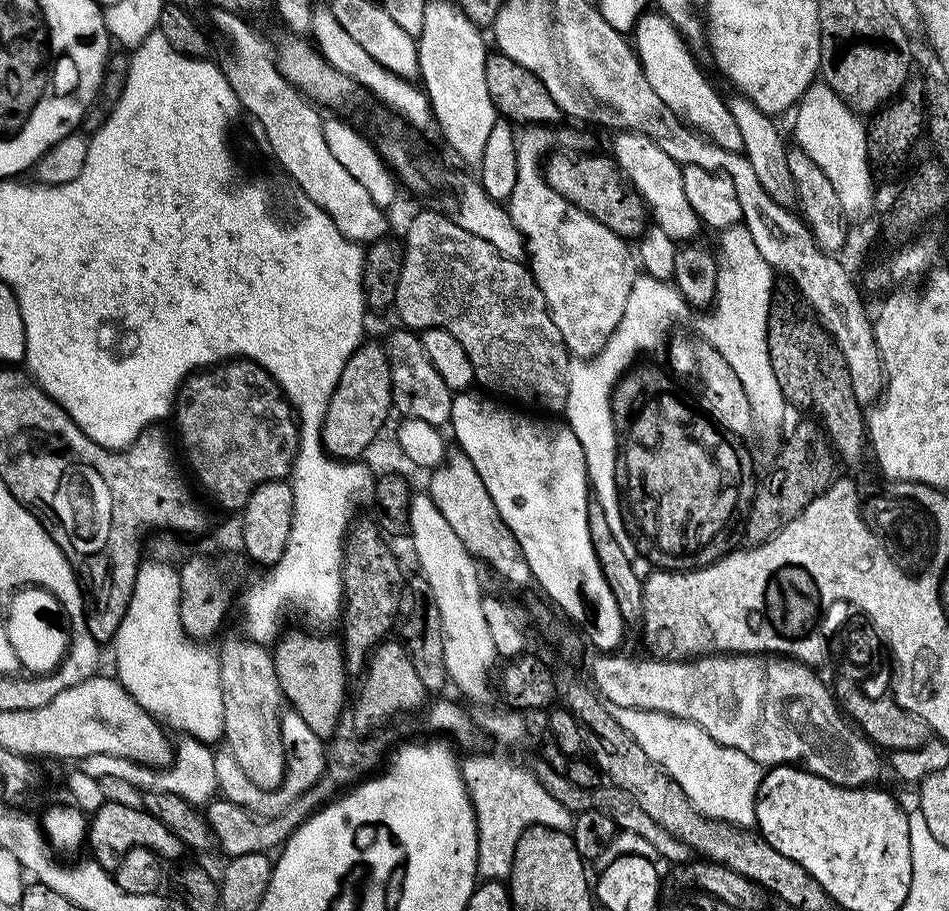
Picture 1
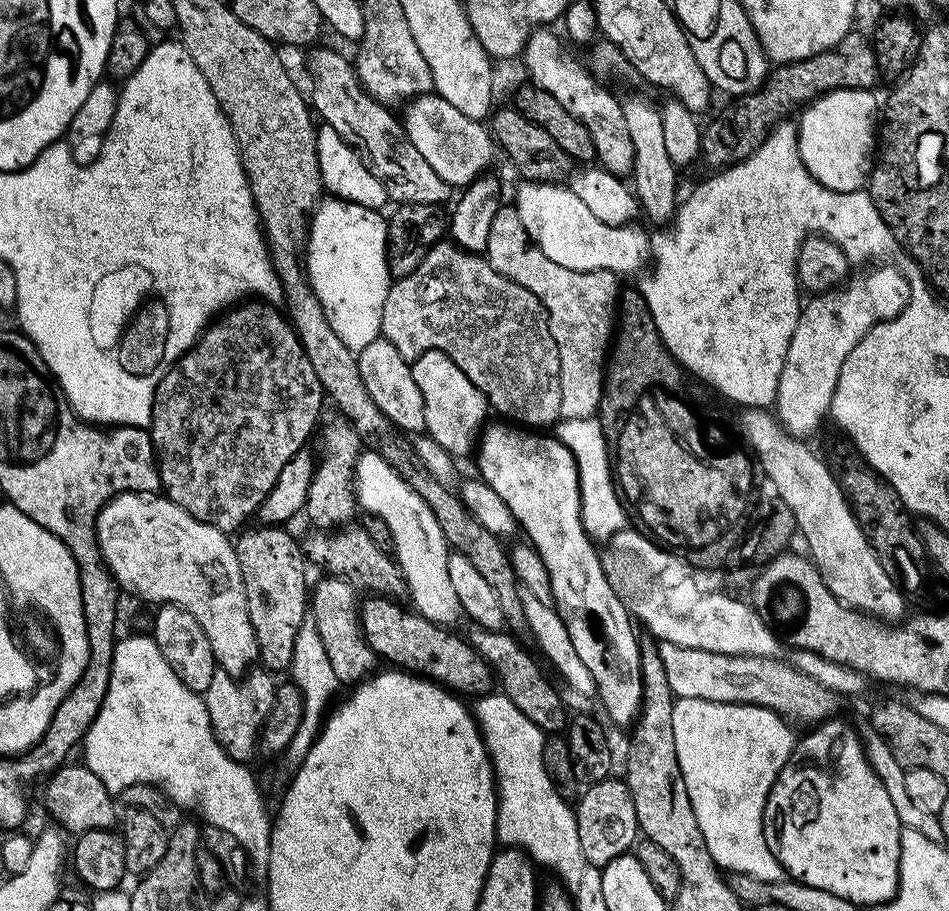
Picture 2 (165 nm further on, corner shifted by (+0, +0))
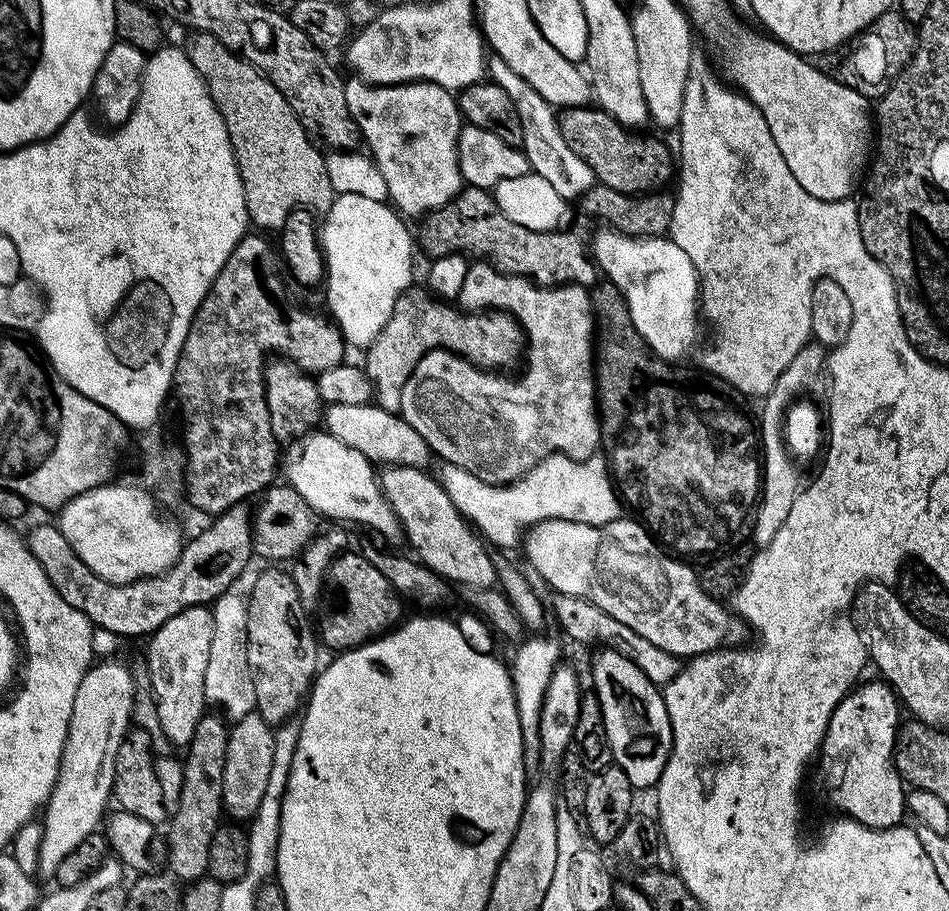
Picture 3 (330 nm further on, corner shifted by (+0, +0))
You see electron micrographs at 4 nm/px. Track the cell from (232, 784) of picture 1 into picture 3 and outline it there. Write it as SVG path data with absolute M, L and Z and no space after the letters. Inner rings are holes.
M239 591L222 594L211 605L214 638L210 638L210 658L206 661L204 699L229 721L246 718L256 707L254 678L250 678L250 662L246 658L248 645L248 601Z

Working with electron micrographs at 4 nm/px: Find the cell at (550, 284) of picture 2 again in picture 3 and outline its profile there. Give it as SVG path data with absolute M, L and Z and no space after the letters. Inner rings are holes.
M472 262L468 266L469 281L492 280L492 304L496 310L507 310L511 315L520 321L520 327L526 333L526 359L523 361L524 380L507 380L507 375L497 374L492 370L485 370L476 364L471 364L463 356L458 356L447 348L436 348L433 352L420 359L418 366L406 378L406 386L402 386L402 402L400 403L399 415L403 416L406 423L418 430L418 434L427 442L429 449L441 456L440 460L445 464L453 464L461 467L462 470L474 474L475 478L480 478L487 484L508 485L527 474L528 471L538 462L553 452L560 452L568 455L570 459L584 460L597 455L602 444L600 434L600 417L598 415L598 397L596 394L596 378L594 375L594 321L592 319L592 298L589 289L583 284L558 284L555 286L541 286L533 284L531 280L524 279L523 276L508 276L493 268L487 262Z

